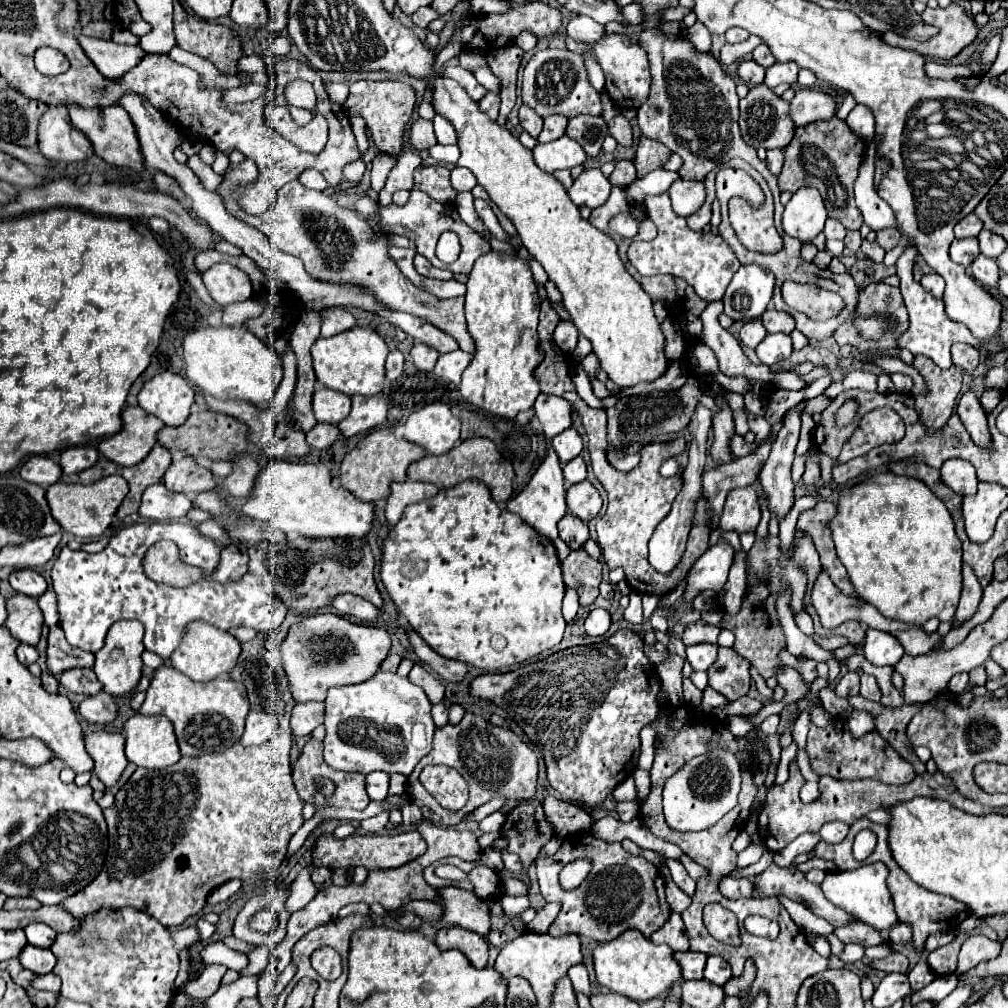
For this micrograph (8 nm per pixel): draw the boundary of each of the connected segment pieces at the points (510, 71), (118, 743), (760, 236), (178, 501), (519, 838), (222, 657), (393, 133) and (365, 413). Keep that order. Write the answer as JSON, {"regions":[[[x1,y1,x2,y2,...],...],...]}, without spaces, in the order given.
{"regions":[[[517,45,499,47,497,51,489,51,485,57,489,69,501,84,499,115,503,117,509,115,516,103,517,69,521,57,523,57,523,49,519,49]],[[93,731,85,737,87,753,95,761,93,771,105,783,105,787,113,787,119,781,119,777,127,765,123,745,125,745,123,733]],[[734,159,721,165,722,167,733,167,745,169,761,187,765,193,765,201,758,209,743,199,733,197,728,204,729,221,740,242,759,253,777,253,783,247,783,241,773,225,773,197,765,183,765,179,742,159]],[[157,483,145,489,139,515,153,521,173,521,185,517,191,505,193,503,187,495,167,491,163,483]],[[533,799,531,803,517,805,507,815,501,833,509,841,507,849,517,853,527,869,535,861,541,847,553,837,553,827,545,821,541,803]],[[193,621,189,623,189,627,185,627,185,637,181,639,179,647,171,653,169,661,177,671,187,675,189,679,205,683,205,681,219,677,221,673,229,673,235,667,239,653,241,653,241,645,233,635,205,621]],[[357,81,351,85,349,99,345,101,345,111,349,115,361,115,371,131,371,139,377,149,397,157,405,143,405,129,411,123,411,113,415,107,415,91,401,81]],[[353,395,351,401,353,401,351,413,339,423,339,431,343,437,353,437,361,431,369,431,385,421,387,405,381,395,375,397]]]}

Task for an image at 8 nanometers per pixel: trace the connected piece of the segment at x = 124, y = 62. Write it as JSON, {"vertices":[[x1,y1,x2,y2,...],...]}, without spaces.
{"vertices":[[81,33,77,35,77,41,85,49,87,57,93,61,97,71,111,81,121,79,145,57,145,51,139,45,119,45,105,39,85,37]]}

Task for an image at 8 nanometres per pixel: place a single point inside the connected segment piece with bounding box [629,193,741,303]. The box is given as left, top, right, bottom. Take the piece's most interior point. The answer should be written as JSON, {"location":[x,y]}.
{"location":[704,260]}

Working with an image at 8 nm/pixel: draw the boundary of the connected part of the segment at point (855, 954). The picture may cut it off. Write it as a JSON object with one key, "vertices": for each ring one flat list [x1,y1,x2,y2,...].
{"vertices":[[851,943,851,945,847,945,847,947,843,949,843,953,839,955,839,959,841,959,843,963,855,963,855,961,863,959,863,955,865,955,865,947]]}

